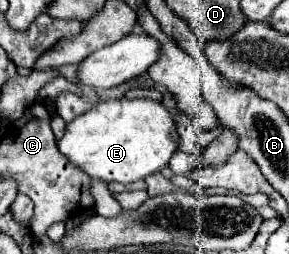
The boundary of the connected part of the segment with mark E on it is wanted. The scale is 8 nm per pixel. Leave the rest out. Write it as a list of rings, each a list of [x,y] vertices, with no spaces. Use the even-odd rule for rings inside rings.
[[[109,99],[99,101],[93,109],[67,123],[57,149],[93,179],[133,183],[167,165],[177,151],[177,141],[175,121],[161,103],[151,99]]]

